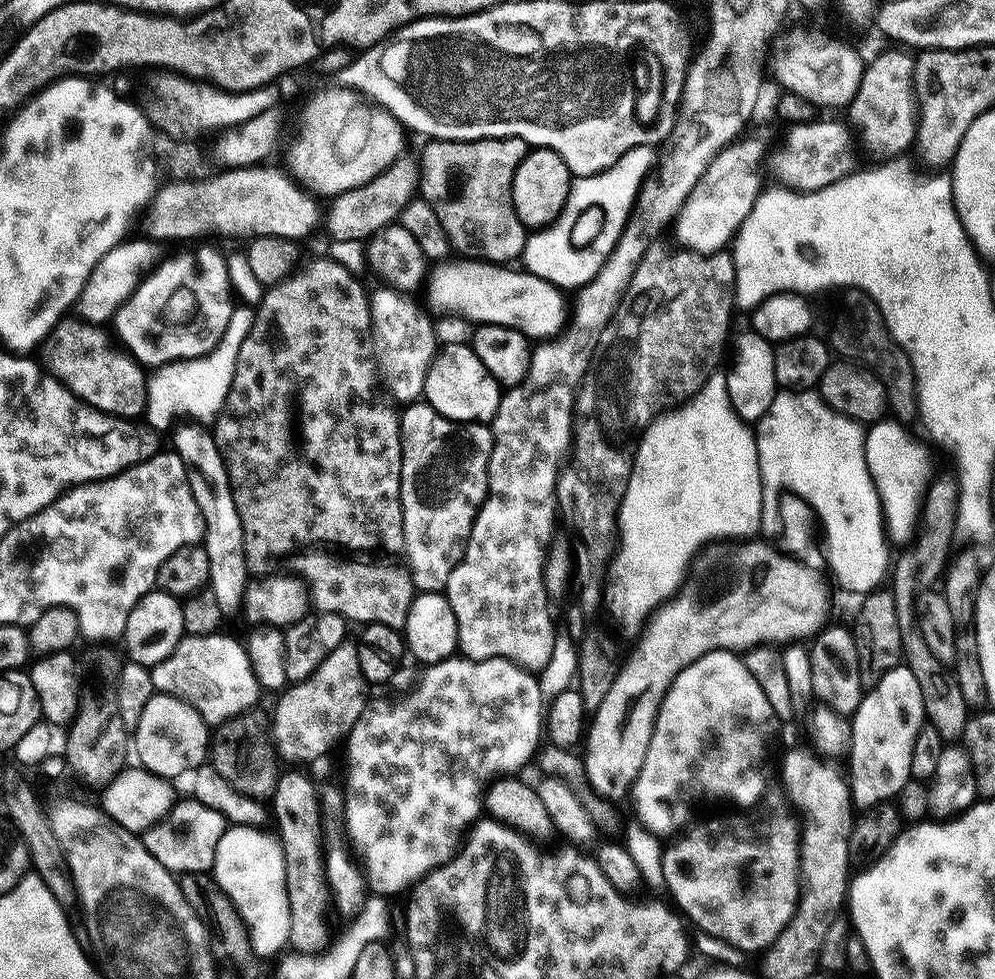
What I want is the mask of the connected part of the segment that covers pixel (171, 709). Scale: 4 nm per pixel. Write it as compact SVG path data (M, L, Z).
M156 692L149 698L146 706L142 709L142 716L134 727L134 756L137 756L139 767L153 772L157 776L165 778L177 778L185 772L191 773L193 770L205 763L210 756L210 739L208 740L210 725L184 700L176 696L168 696L165 692Z

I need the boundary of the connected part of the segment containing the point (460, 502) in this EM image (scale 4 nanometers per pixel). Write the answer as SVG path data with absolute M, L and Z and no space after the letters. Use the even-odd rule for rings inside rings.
M413 402L399 413L400 418L400 501L402 502L402 526L404 527L403 559L409 576L412 578L412 587L417 593L444 592L448 586L448 579L454 569L460 565L464 557L464 551L468 545L468 539L472 533L472 527L484 499L488 497L488 467L490 466L490 454L492 453L492 430L484 422L457 422L447 420L442 414L438 414L427 402Z

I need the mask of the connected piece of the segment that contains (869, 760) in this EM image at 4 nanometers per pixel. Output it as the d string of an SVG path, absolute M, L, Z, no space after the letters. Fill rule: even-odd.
M897 666L880 675L880 679L871 685L872 688L860 697L860 704L850 717L852 726L852 782L850 791L853 805L864 807L880 806L883 800L899 797L902 786L906 786L912 779L910 774L910 754L914 754L914 742L918 738L920 729L925 727L926 717L922 706L922 686L918 686L918 678L906 666Z

